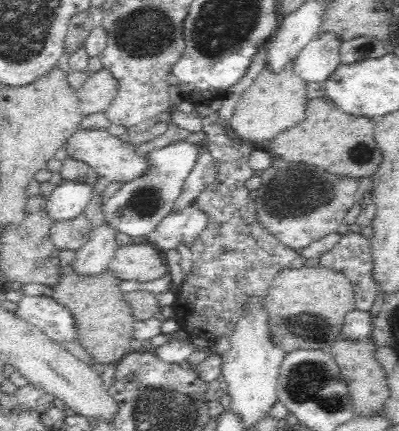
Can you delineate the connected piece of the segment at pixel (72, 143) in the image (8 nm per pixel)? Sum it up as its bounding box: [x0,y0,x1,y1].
[64,130,155,184]

